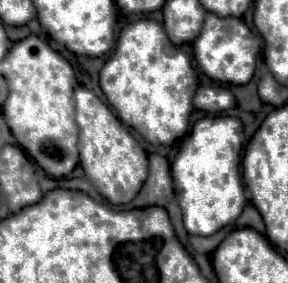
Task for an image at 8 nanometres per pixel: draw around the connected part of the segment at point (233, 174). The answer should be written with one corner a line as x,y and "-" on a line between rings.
206,116
198,120
192,132
182,140
182,148
172,162
172,180
188,234
210,236
242,214
246,204
240,176
242,146
244,126
232,116

